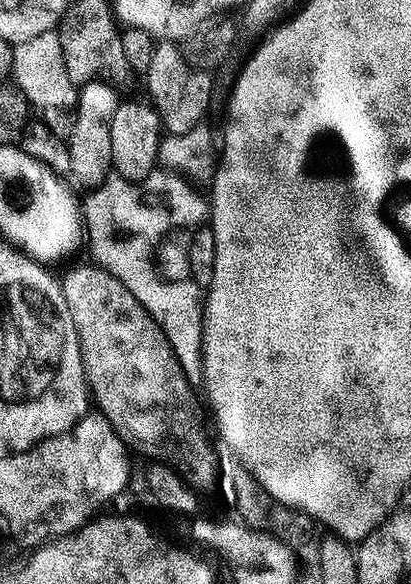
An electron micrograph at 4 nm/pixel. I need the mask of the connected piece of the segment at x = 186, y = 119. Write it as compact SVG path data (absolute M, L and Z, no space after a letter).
M161 41L154 46L151 65L144 76L149 86L148 102L157 110L161 126L168 134L178 135L202 126L205 110L209 107L209 98L213 95L213 79L208 70L198 70L192 62L181 56L176 42Z

